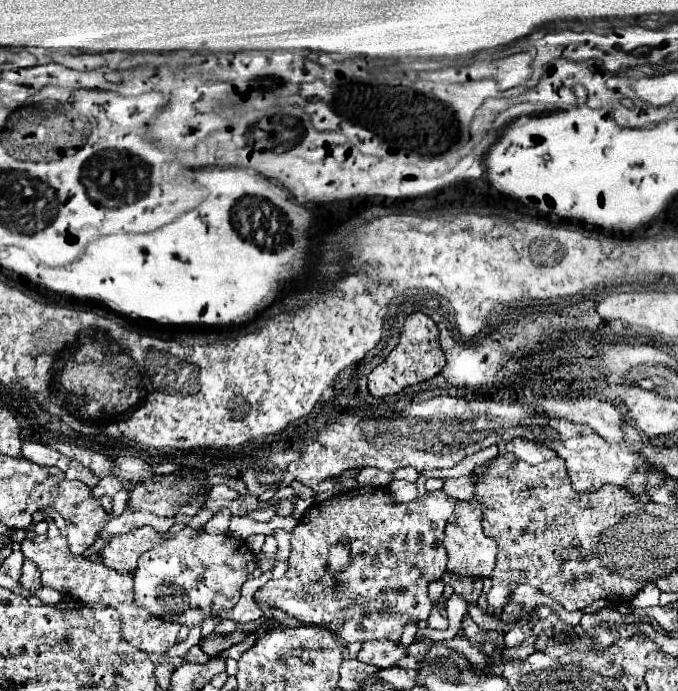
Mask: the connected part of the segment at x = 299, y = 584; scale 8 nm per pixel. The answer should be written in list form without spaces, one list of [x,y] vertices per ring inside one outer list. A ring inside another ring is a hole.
[[[363,486],[337,494],[325,502],[317,502],[305,512],[291,534],[287,574],[283,578],[267,582],[255,592],[255,598],[267,602],[269,606],[281,608],[305,626],[323,626],[347,644],[381,638],[401,642],[405,624],[419,624],[429,618],[433,604],[427,594],[427,586],[433,580],[441,580],[447,572],[447,550],[443,550],[443,532],[449,516],[453,514],[455,500],[457,498],[451,498],[443,490],[435,490],[409,504],[399,504],[395,502],[393,494],[387,492],[387,488]],[[339,538],[349,538],[353,542],[353,564],[333,576],[325,570],[327,552],[331,544],[335,544]]]

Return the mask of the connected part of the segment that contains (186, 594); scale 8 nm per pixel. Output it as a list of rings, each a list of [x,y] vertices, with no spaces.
[[[183,528],[173,538],[141,554],[135,570],[135,602],[167,622],[189,628],[201,626],[211,614],[229,610],[239,602],[241,586],[255,568],[257,558],[243,540]]]

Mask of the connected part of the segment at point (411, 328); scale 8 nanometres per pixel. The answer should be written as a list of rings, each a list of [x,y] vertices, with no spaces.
[[[415,312],[405,320],[399,344],[393,348],[393,352],[369,374],[369,392],[371,396],[389,396],[395,392],[401,392],[405,386],[423,382],[439,374],[445,366],[445,356],[439,346],[439,334],[435,322],[423,314]]]

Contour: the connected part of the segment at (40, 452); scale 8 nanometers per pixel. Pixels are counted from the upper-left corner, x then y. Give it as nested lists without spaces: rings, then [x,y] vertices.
[[[25,442],[23,444],[23,458],[39,464],[39,466],[55,466],[59,470],[67,470],[69,466],[69,458],[59,454],[57,450],[45,446],[45,444],[39,444],[39,442]]]

